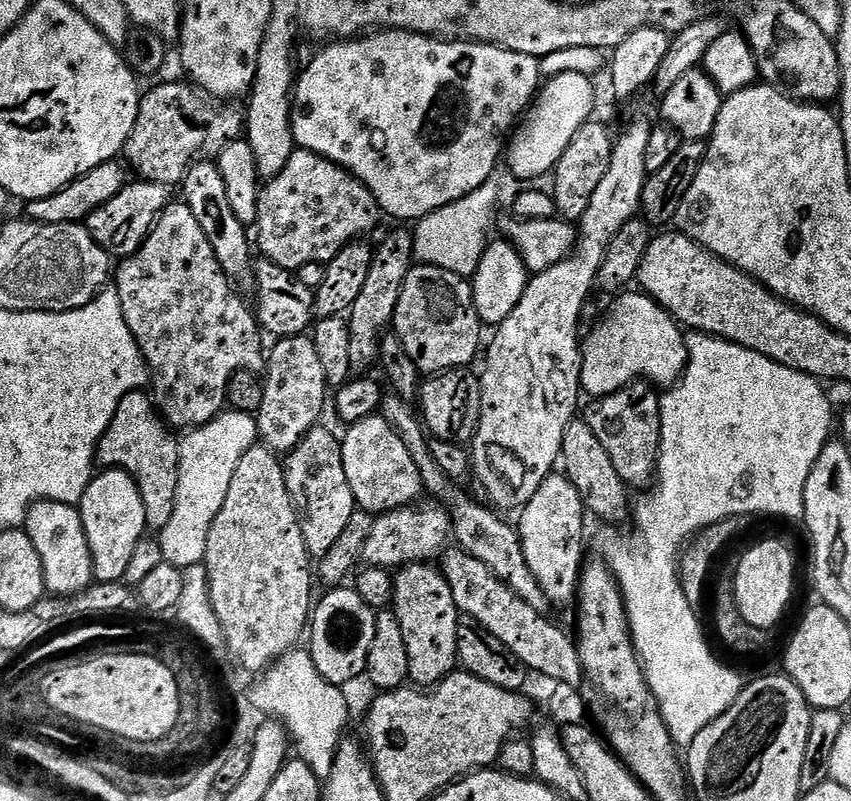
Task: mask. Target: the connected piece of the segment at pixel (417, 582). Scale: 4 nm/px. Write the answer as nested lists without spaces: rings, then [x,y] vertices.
[[[421,562],[406,564],[399,569],[394,576],[394,594],[390,608],[398,618],[398,626],[402,626],[402,638],[406,641],[406,654],[410,657],[409,681],[416,686],[431,686],[449,676],[458,664],[456,658],[458,622],[462,614],[456,608],[454,594],[450,594],[450,586],[441,574],[439,567],[428,562]]]

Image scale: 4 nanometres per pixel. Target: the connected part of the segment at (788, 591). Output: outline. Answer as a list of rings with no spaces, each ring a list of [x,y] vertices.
[[[764,540],[756,544],[740,560],[734,571],[736,581],[736,601],[742,618],[750,626],[772,630],[784,616],[788,603],[792,600],[792,587],[796,584],[796,560],[792,552],[780,540]]]

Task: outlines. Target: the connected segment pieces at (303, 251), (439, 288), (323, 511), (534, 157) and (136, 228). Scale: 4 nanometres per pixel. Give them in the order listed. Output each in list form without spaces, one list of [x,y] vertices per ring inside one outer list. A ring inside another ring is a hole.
[[[297,150],[290,154],[290,162],[282,166],[282,174],[267,181],[260,189],[254,240],[263,259],[282,266],[287,272],[299,273],[300,268],[310,262],[327,265],[347,244],[363,237],[360,235],[370,231],[379,220],[382,220],[382,213],[374,194],[370,194],[367,186],[353,172],[324,156]]]
[[[417,263],[408,271],[398,298],[394,334],[406,346],[421,373],[447,372],[449,368],[471,365],[480,348],[480,316],[476,313],[472,285],[465,277],[438,266]]]
[[[317,426],[304,435],[294,446],[294,450],[283,457],[284,477],[286,478],[286,490],[290,490],[290,498],[296,507],[298,522],[302,530],[302,538],[306,538],[306,550],[309,557],[319,558],[334,546],[335,540],[342,535],[342,529],[350,523],[350,514],[358,509],[354,490],[350,490],[350,481],[346,479],[346,462],[342,462],[342,440],[339,435],[335,436],[325,426]]]
[[[562,73],[543,81],[531,108],[524,113],[506,144],[506,164],[508,160],[509,170],[518,179],[528,180],[524,182],[536,182],[539,181],[536,180],[539,176],[547,177],[555,169],[558,158],[562,158],[562,154],[566,154],[566,146],[570,146],[570,138],[578,134],[584,123],[593,119],[592,107],[596,104],[596,88],[592,83],[594,83],[593,77],[583,76],[580,73]]]
[[[137,179],[135,182],[125,184],[122,191],[114,194],[106,206],[94,210],[88,215],[86,227],[89,234],[102,246],[104,251],[112,258],[132,256],[146,242],[152,233],[156,220],[164,212],[170,202],[170,189],[149,180]]]

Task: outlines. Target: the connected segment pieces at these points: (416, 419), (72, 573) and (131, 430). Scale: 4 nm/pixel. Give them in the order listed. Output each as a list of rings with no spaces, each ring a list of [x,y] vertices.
[[[388,394],[381,399],[379,415],[383,416],[384,421],[392,427],[394,434],[402,438],[406,450],[410,450],[410,458],[414,458],[414,466],[418,466],[418,474],[424,483],[424,492],[432,495],[429,497],[439,502],[448,512],[448,520],[452,523],[451,535],[455,543],[462,550],[474,554],[474,558],[478,558],[480,562],[486,562],[486,566],[490,566],[490,570],[494,570],[496,577],[506,582],[506,586],[510,586],[510,590],[514,590],[514,594],[518,594],[522,602],[530,602],[534,610],[544,612],[549,607],[549,603],[538,586],[538,578],[534,578],[534,574],[530,574],[530,566],[526,566],[526,554],[522,554],[519,531],[513,525],[511,528],[500,517],[503,515],[499,511],[483,503],[480,505],[474,497],[467,496],[456,485],[459,483],[453,477],[447,476],[442,466],[438,466],[438,462],[430,454],[430,436],[417,409],[400,396]]]
[[[38,500],[28,508],[22,530],[30,538],[30,542],[34,542],[38,558],[42,558],[44,587],[53,597],[76,596],[92,585],[96,571],[79,507],[57,500]]]
[[[137,390],[118,402],[118,410],[96,448],[96,464],[101,469],[122,468],[134,478],[142,494],[144,523],[152,534],[160,533],[174,515],[180,473],[180,440],[172,435],[173,429],[162,419],[151,395]]]

